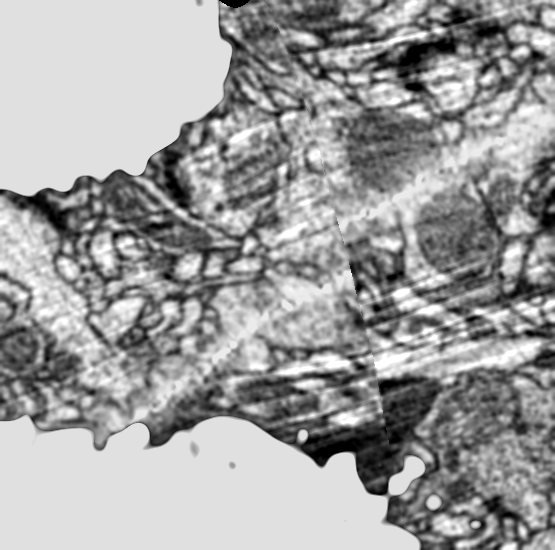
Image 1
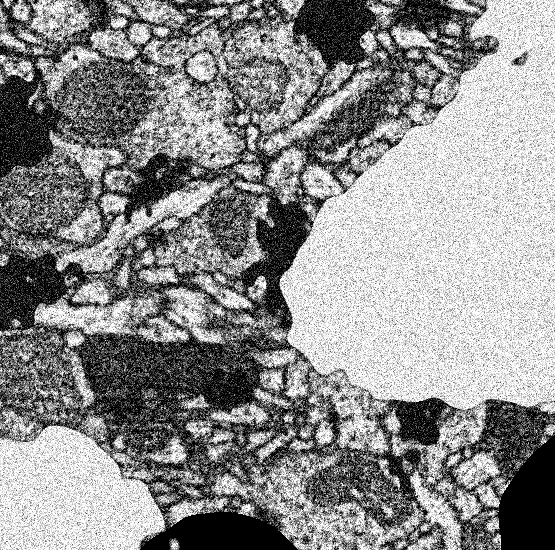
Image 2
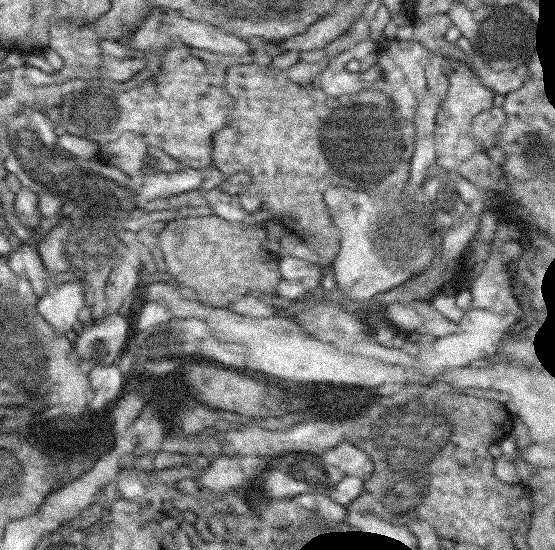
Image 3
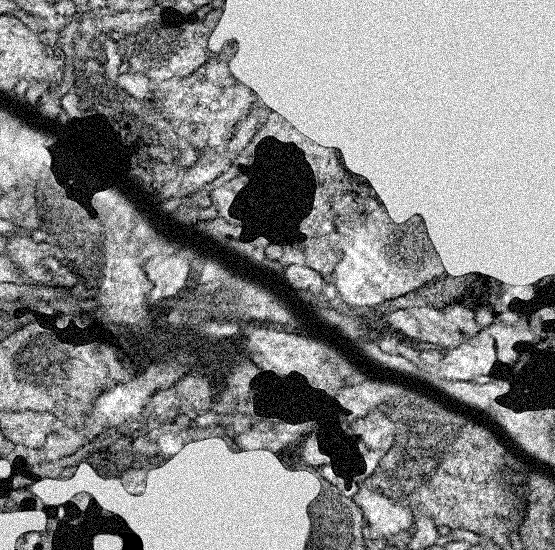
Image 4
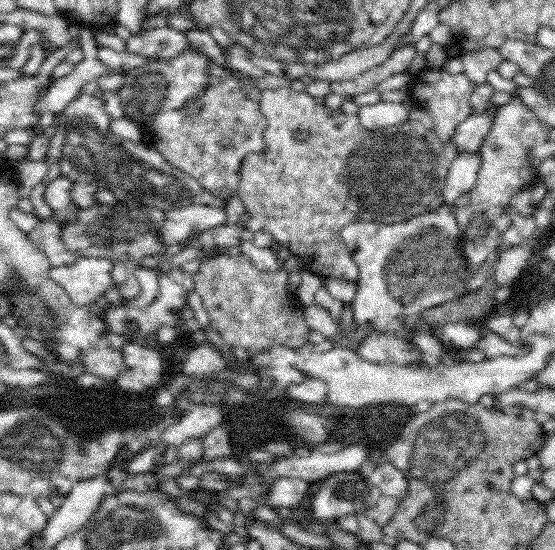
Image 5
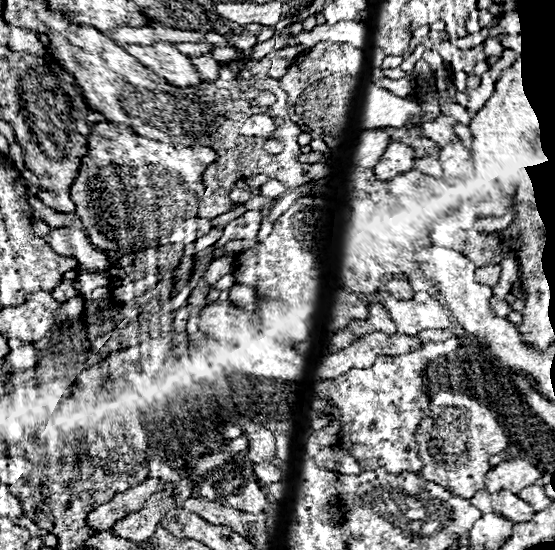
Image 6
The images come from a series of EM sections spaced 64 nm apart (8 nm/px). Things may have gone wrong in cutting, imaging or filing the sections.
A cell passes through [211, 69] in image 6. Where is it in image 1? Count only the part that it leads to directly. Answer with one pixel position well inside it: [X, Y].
[356, 79]

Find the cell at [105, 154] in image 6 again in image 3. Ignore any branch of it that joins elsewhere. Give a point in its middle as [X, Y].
[381, 243]

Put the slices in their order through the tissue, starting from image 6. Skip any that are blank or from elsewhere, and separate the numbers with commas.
6, 2, 1, 5, 3, 4

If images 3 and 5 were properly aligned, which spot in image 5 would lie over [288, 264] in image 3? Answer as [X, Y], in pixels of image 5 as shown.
[311, 310]

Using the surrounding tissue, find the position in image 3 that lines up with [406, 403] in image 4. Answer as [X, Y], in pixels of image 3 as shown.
[376, 434]

